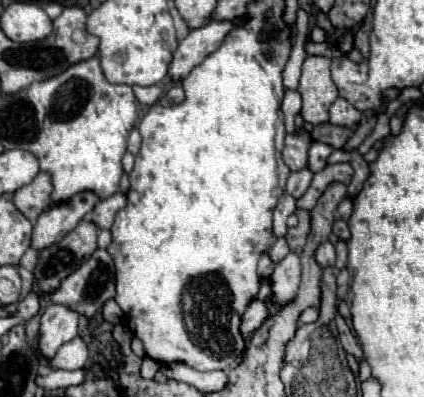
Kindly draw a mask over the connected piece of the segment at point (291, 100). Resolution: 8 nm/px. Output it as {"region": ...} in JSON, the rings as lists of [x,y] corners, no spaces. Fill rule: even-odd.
{"region":[[[286,90],[284,92],[284,100],[282,100],[282,112],[284,112],[284,120],[286,120],[286,132],[294,132],[294,110],[302,108],[302,98],[298,92],[294,90]]]}

